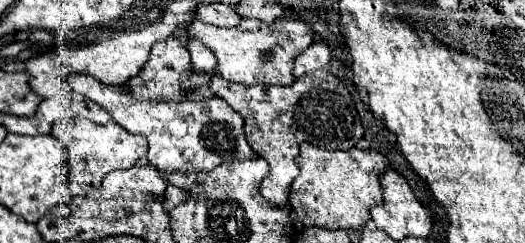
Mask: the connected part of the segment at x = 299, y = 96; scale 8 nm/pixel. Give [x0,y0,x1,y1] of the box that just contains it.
[210,69,364,207]

